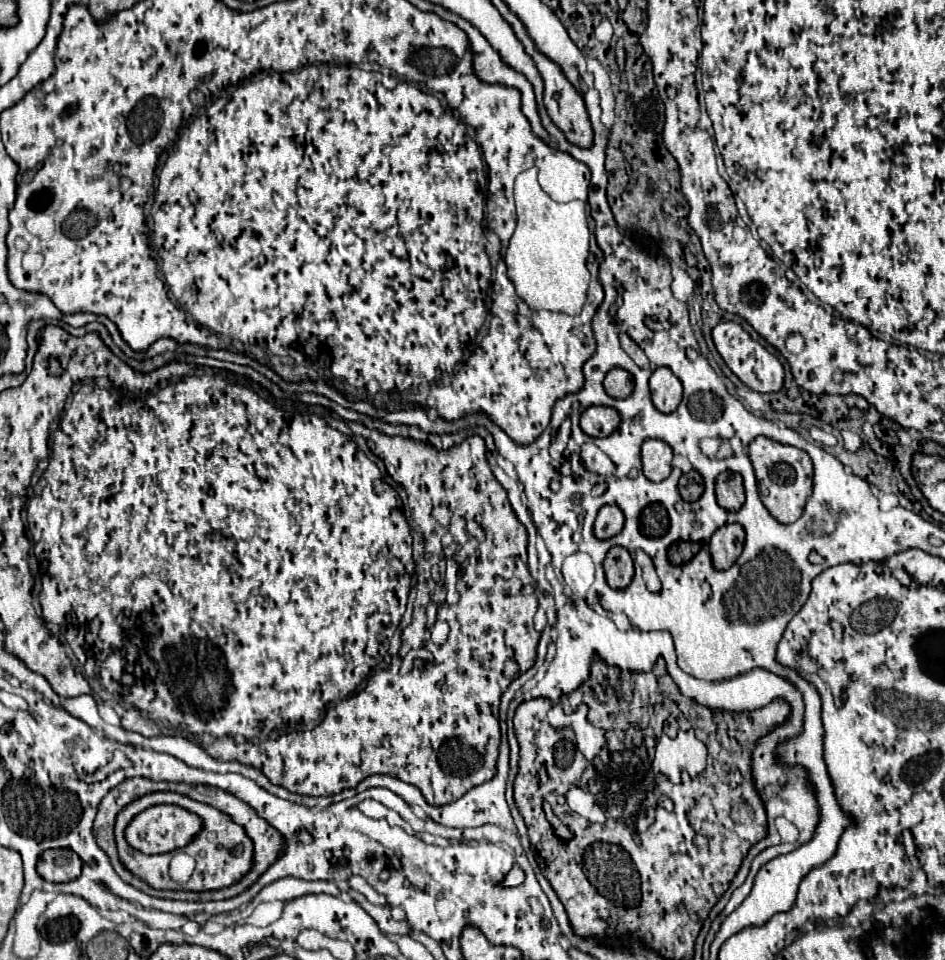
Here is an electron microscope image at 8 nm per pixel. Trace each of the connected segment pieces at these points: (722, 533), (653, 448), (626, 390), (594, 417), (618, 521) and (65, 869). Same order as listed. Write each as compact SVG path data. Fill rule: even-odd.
M725 524L723 528L719 528L709 542L709 554L715 570L731 568L743 552L743 542L745 532L739 524Z
M645 440L641 446L641 462L643 474L651 482L661 482L671 474L673 450L663 440Z
M613 368L607 372L603 386L611 398L627 398L633 392L633 378L627 370Z
M591 406L581 414L581 430L591 438L605 438L621 424L619 412L607 406Z
M603 506L595 518L593 532L599 540L607 540L623 530L623 522L625 522L625 516L619 506Z
M67 848L45 850L39 856L37 872L47 882L71 882L81 874L81 858Z

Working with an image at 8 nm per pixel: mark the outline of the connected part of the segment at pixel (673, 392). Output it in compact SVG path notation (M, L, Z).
M657 368L651 374L649 386L651 386L653 406L659 412L671 414L679 406L681 394L683 394L683 386L681 386L681 380L669 368Z

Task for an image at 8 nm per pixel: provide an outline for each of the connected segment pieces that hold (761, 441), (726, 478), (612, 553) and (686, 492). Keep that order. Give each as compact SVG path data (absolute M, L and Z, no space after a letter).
M757 436L749 444L749 458L755 468L755 476L759 484L759 498L763 506L769 510L769 514L781 524L791 524L799 520L807 498L811 496L811 488L813 488L813 464L807 452L795 446L779 444L765 436Z
M723 472L717 476L715 482L715 494L721 508L729 512L737 512L745 502L745 490L743 490L743 478L735 472Z
M615 546L609 550L605 562L603 562L603 568L605 568L605 576L607 576L607 584L615 590L623 590L631 584L631 578L633 578L633 558L631 554L621 548L621 546Z
M691 470L687 474L681 476L679 480L679 492L681 492L681 498L685 502L695 502L701 498L703 494L703 478L697 470Z

